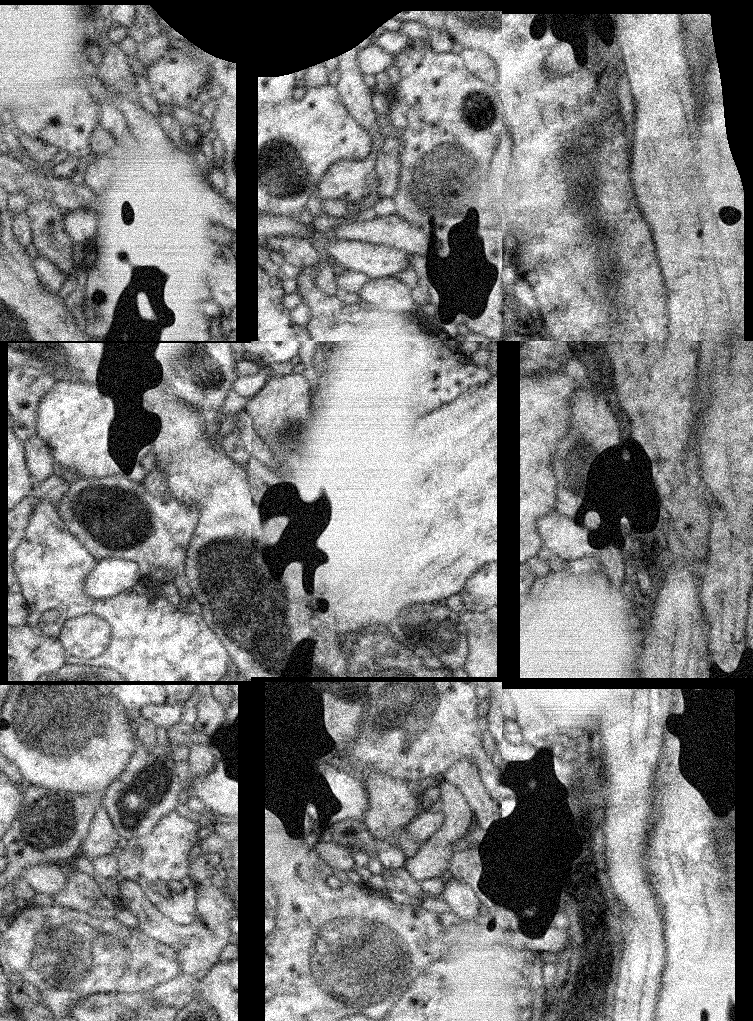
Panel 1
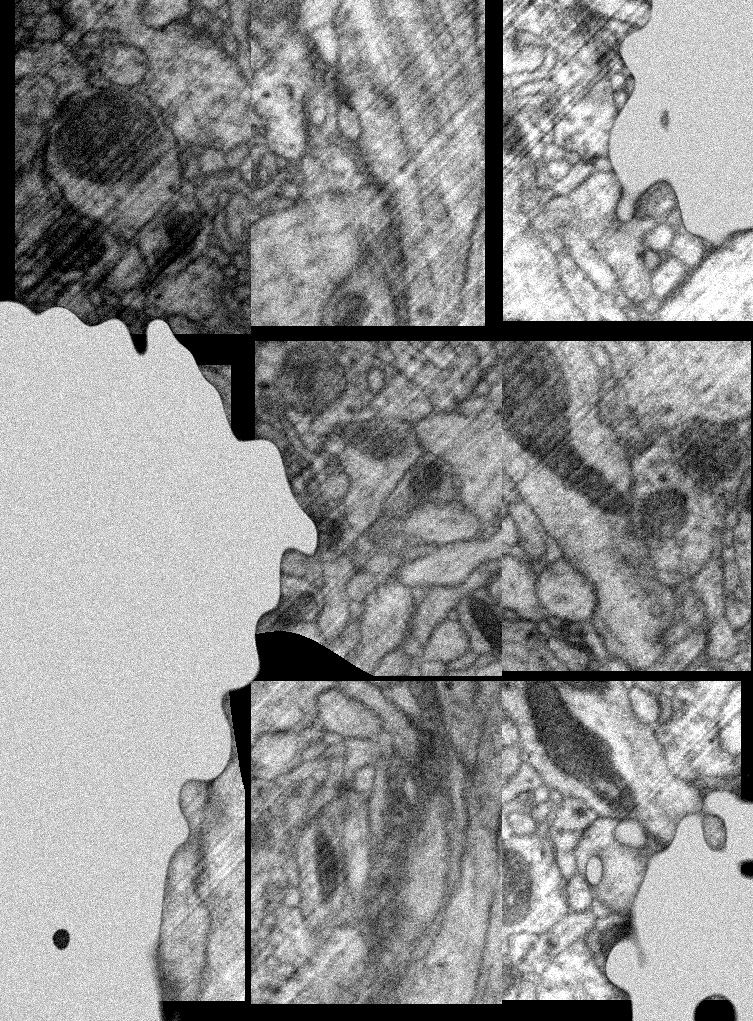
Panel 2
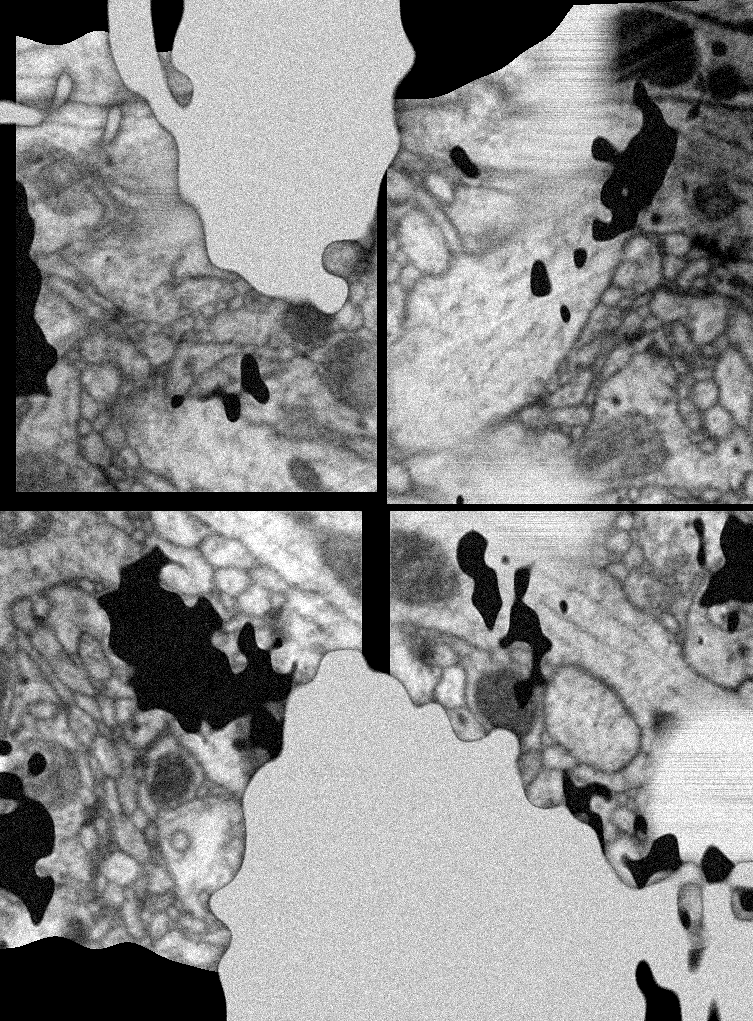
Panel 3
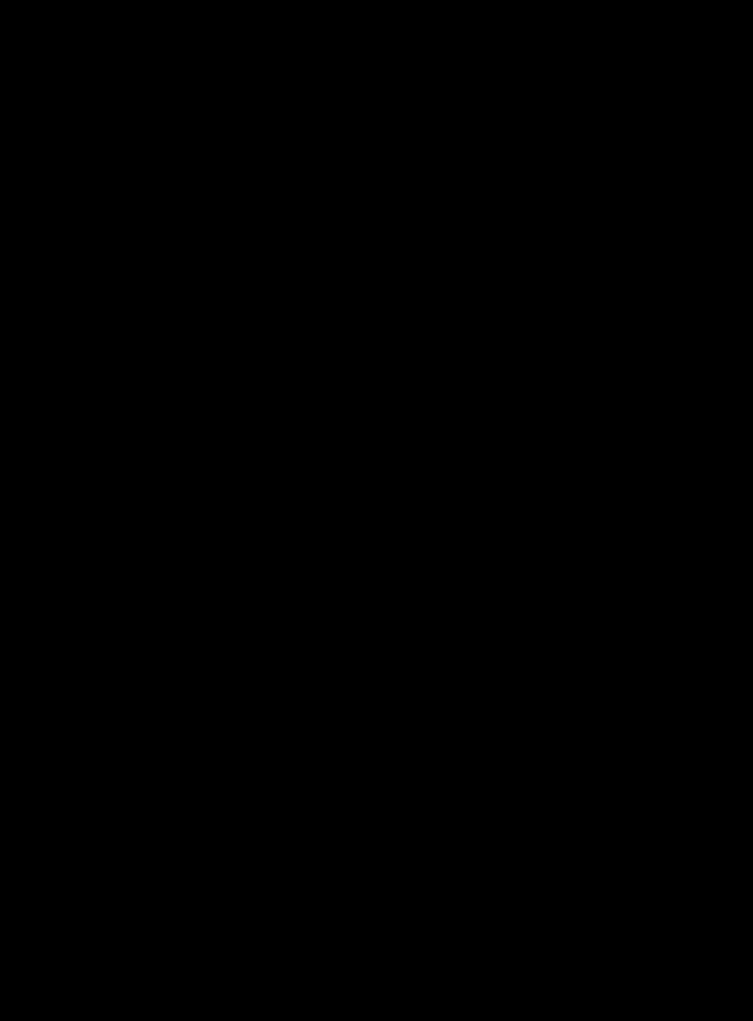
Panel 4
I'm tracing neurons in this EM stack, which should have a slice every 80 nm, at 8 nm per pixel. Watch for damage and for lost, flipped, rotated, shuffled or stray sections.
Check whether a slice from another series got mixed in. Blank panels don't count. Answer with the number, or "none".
none

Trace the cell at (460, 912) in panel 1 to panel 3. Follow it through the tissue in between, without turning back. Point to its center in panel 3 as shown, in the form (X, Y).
(103, 381)

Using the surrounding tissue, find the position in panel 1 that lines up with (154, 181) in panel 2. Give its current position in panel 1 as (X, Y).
(112, 750)

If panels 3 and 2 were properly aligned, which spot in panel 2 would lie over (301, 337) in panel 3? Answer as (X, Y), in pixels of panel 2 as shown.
(743, 508)

